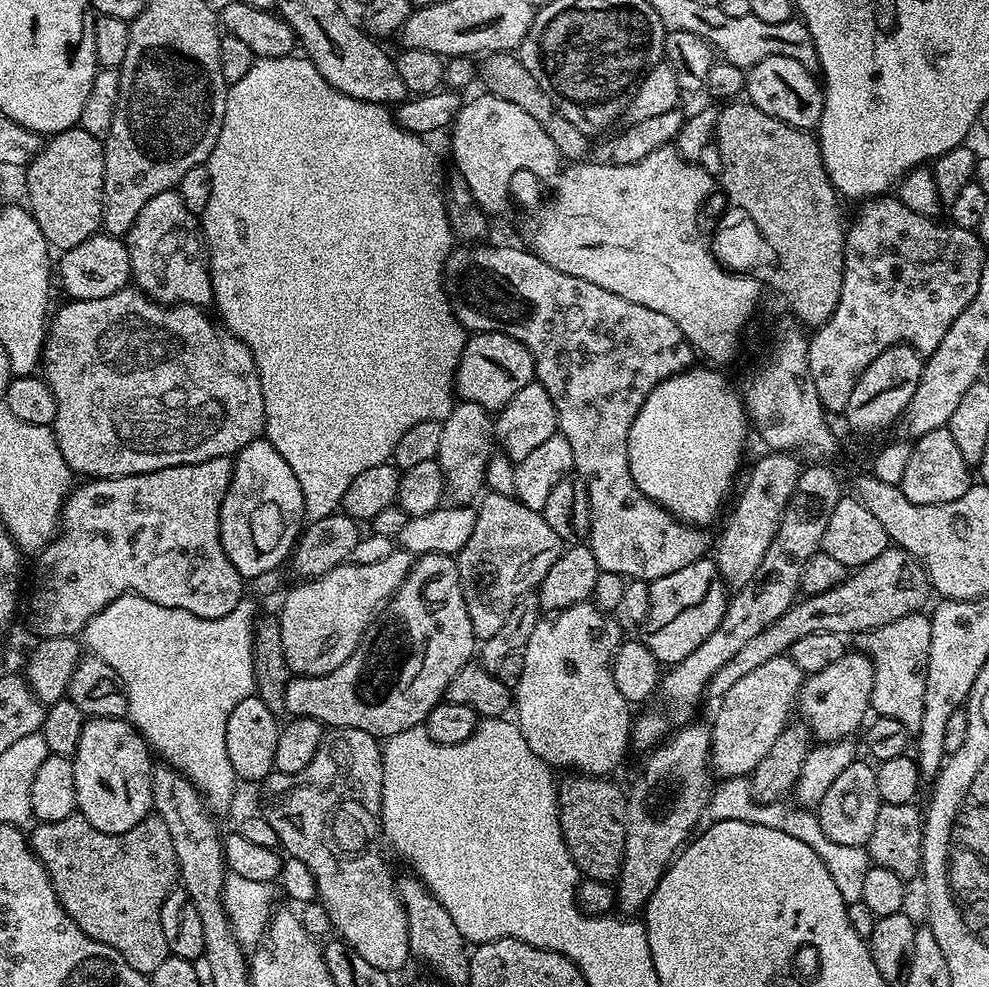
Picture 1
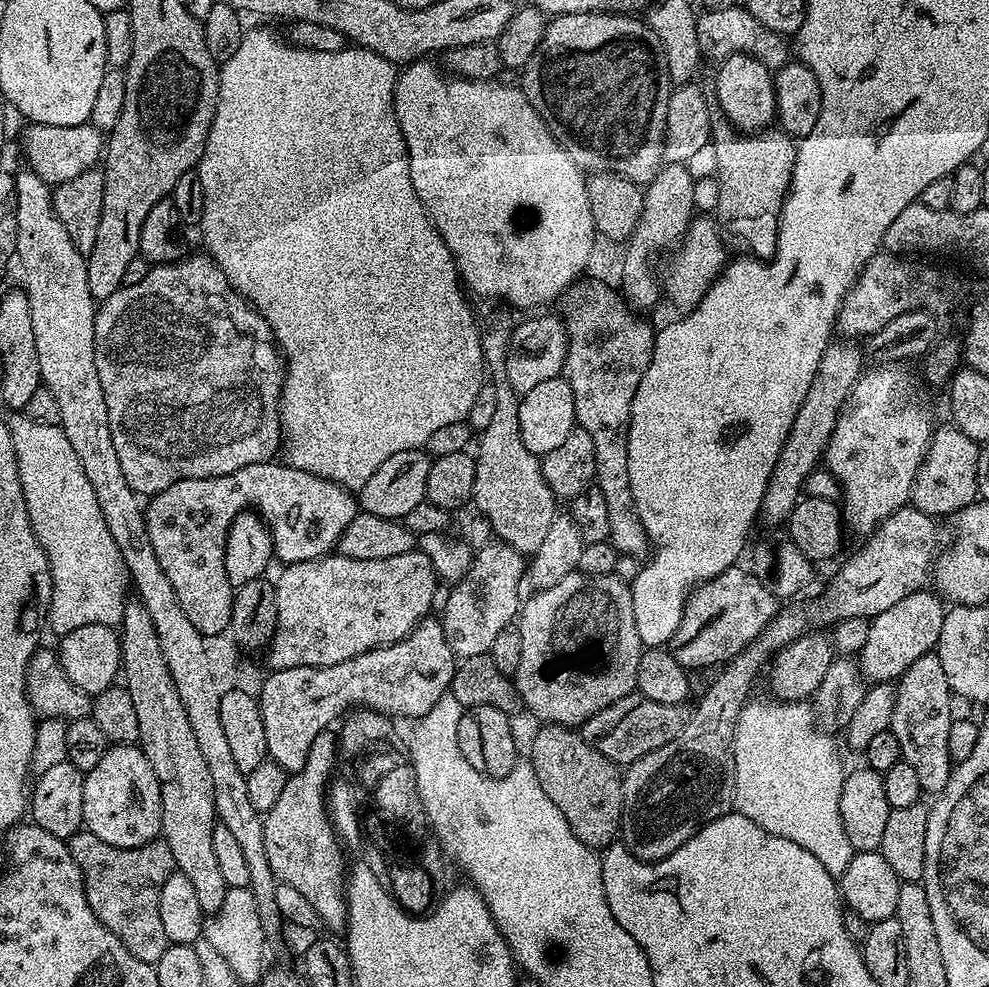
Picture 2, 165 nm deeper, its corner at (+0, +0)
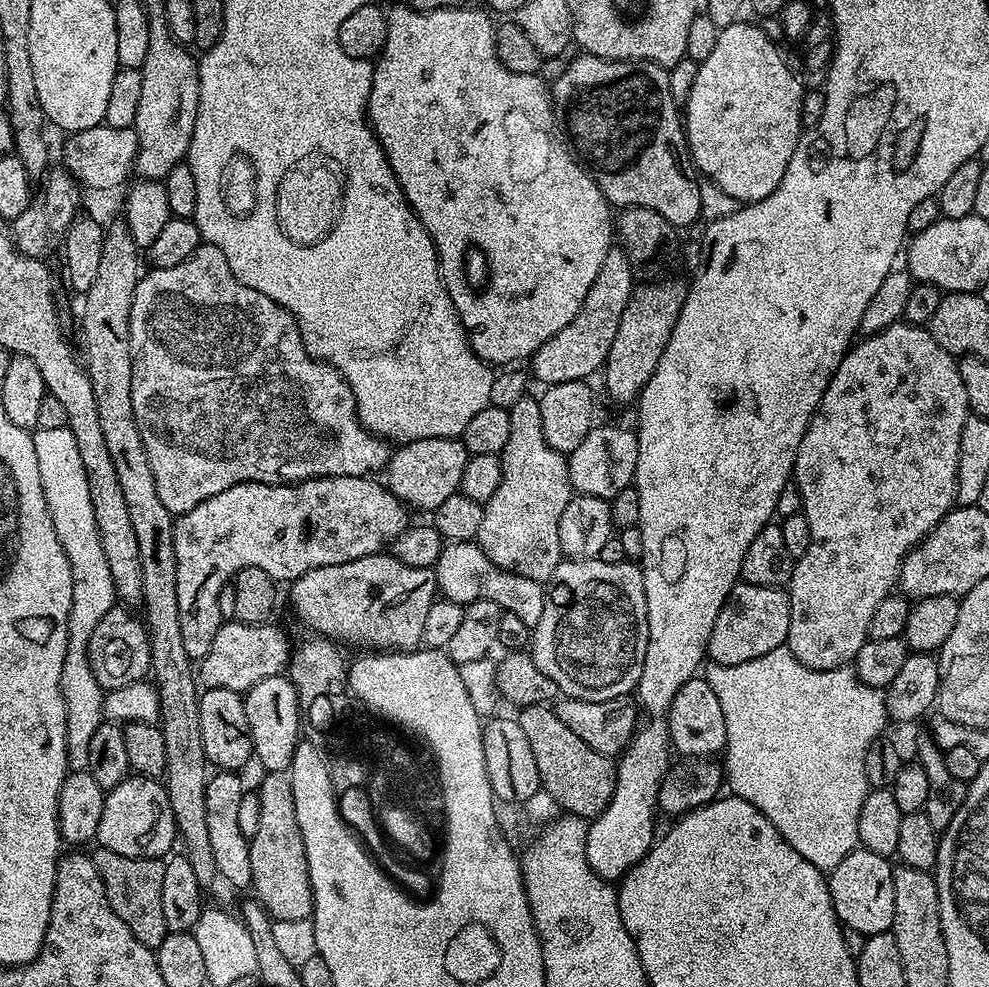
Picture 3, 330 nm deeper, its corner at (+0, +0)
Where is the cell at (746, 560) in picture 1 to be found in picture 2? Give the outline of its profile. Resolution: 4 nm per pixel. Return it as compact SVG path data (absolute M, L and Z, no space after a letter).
M844 338L837 339L828 345L828 349L822 354L822 362L818 362L818 374L814 374L814 382L810 382L806 402L802 402L798 418L794 418L794 426L782 446L782 454L778 454L774 474L770 474L770 482L762 498L760 516L768 524L783 525L787 521L788 515L802 498L806 478L811 472L817 471L821 463L830 434L848 403L856 379L865 367L865 353L861 345L859 348L856 344L859 343L849 342Z

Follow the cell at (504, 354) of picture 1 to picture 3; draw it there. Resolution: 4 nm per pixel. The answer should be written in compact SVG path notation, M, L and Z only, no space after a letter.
M612 247L601 255L598 278L594 278L574 322L570 322L570 326L562 326L554 338L538 346L536 353L530 357L531 375L535 379L537 376L541 385L588 380L595 372L597 375L603 369L614 342L614 334L618 334L618 322L622 322L622 310L626 310L626 302L630 302L634 291L632 263L628 261L623 248Z

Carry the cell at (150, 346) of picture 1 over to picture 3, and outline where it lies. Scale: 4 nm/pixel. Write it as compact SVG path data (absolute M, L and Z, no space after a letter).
M201 243L194 254L186 258L186 262L178 262L178 266L152 268L141 275L134 290L134 302L130 306L128 337L132 355L134 418L138 422L138 434L142 434L142 446L146 446L146 458L150 458L150 470L154 470L154 486L158 486L158 498L162 498L162 506L166 506L173 517L194 510L198 502L206 502L206 498L214 498L216 494L222 494L222 490L230 490L230 486L246 482L298 484L301 480L317 480L323 476L372 476L379 468L381 471L387 465L389 445L361 426L354 394L348 383L336 373L335 368L312 359L302 342L296 319L281 304L266 298L266 294L258 294L258 290L250 290L250 286L242 286L242 282L234 278L230 265L218 246Z

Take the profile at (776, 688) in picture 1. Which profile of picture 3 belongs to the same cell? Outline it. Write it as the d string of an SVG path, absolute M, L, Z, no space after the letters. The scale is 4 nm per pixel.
M907 322L891 324L886 330L877 332L874 336L864 336L859 342L849 347L848 353L842 358L832 380L826 386L820 405L808 424L806 434L798 446L796 465L792 468L794 483L800 491L800 512L808 527L808 545L806 554L802 554L792 565L792 577L786 585L788 601L790 602L790 630L786 646L802 662L802 666L813 668L819 672L834 670L851 665L856 659L858 650L869 640L868 631L874 614L888 595L897 587L900 579L900 567L905 556L924 537L929 536L932 529L956 504L956 475L958 474L958 454L962 442L962 426L969 418L968 403L966 402L966 386L962 386L962 374L957 357L942 350L927 327L917 326Z

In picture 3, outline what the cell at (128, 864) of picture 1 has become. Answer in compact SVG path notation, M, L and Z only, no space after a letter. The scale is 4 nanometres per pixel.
M97 847L95 851L91 853L91 857L96 863L96 869L102 878L102 886L106 890L106 898L114 914L118 914L118 918L122 918L122 922L130 926L134 938L138 938L142 946L153 950L162 946L162 942L169 934L166 918L162 915L164 860L126 858L126 854L114 854L114 850L102 847Z

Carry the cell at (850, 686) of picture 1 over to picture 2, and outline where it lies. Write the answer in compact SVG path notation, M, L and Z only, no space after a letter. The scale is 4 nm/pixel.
M921 590L906 594L902 602L871 617L866 634L866 646L858 657L860 671L872 682L896 682L911 664L933 651L942 634L946 604L935 591Z

